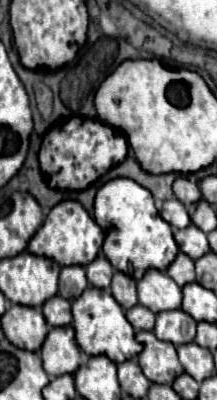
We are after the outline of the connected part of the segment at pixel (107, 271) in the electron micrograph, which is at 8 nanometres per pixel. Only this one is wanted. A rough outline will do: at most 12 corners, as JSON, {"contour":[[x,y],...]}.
{"contour":[[103,254],[87,264],[91,286],[109,288],[113,266]]}

